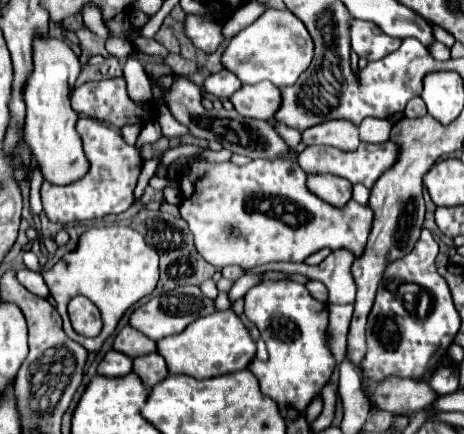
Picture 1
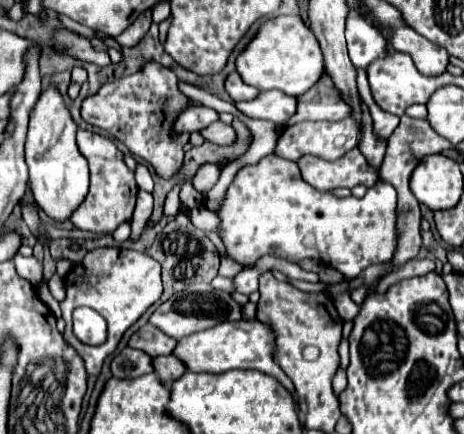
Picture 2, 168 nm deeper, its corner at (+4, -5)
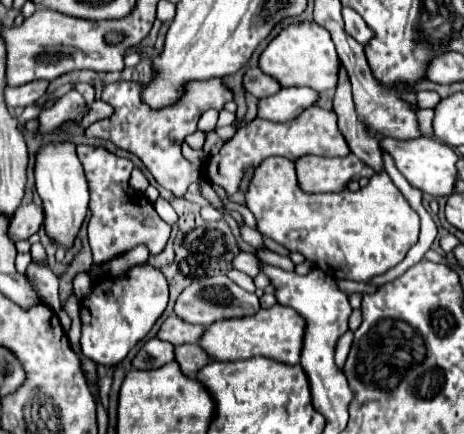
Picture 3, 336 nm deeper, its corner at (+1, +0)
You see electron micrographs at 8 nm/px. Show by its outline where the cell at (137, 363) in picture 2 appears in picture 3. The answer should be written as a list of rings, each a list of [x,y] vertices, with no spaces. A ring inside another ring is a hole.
[[[154,338],[144,344],[144,348],[136,354],[132,364],[138,370],[150,370],[150,368],[160,368],[172,360],[174,360],[174,344]]]

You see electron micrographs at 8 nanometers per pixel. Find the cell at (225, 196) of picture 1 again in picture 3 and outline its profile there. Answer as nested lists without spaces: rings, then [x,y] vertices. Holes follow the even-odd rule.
[[[268,158],[260,168],[254,170],[254,178],[250,182],[246,202],[250,212],[258,220],[258,228],[264,236],[270,236],[278,244],[286,246],[290,252],[304,254],[316,268],[328,272],[334,278],[354,280],[354,282],[370,282],[374,276],[388,272],[396,264],[400,264],[406,252],[416,244],[420,218],[402,196],[402,192],[394,186],[386,172],[380,176],[372,176],[368,186],[358,192],[350,192],[348,188],[336,194],[306,194],[300,192],[294,162],[284,158]]]

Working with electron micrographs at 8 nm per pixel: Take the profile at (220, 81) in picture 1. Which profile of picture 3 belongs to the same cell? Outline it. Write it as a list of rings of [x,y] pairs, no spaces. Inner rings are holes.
[[[248,68],[246,76],[244,76],[244,88],[250,94],[254,94],[256,98],[264,98],[264,96],[276,94],[282,86],[278,84],[276,78],[264,74],[260,68]]]

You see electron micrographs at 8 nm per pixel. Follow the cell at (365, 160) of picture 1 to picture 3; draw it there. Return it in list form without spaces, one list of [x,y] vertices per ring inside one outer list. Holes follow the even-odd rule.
[[[348,154],[344,158],[320,158],[320,156],[300,156],[296,162],[296,174],[300,188],[310,194],[340,192],[352,180],[372,178],[372,168],[362,160]]]

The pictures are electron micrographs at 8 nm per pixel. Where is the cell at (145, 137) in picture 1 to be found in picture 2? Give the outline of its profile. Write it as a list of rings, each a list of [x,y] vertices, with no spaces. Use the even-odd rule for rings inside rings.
[[[138,164],[134,176],[138,189],[148,191],[150,193],[153,192],[154,181],[147,167],[142,164]]]

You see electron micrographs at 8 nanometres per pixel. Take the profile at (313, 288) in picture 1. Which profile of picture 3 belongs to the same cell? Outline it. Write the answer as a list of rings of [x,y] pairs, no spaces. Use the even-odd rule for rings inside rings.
[[[244,224],[240,225],[240,231],[242,239],[252,245],[256,250],[264,247],[262,235],[257,230]]]

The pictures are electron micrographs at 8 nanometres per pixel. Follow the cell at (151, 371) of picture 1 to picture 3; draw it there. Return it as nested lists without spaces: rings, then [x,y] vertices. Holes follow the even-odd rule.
[[[182,344],[176,346],[176,362],[180,364],[182,372],[188,376],[196,376],[200,368],[204,368],[212,358],[200,344]]]

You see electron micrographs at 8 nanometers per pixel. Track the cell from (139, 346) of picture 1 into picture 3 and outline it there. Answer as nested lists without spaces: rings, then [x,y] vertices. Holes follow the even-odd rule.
[[[172,314],[162,324],[162,328],[158,332],[158,338],[166,340],[166,342],[172,342],[174,346],[178,346],[178,344],[194,344],[194,342],[200,340],[204,330],[206,330],[204,326],[188,324],[188,322],[184,322],[184,320],[180,320],[178,316]]]

